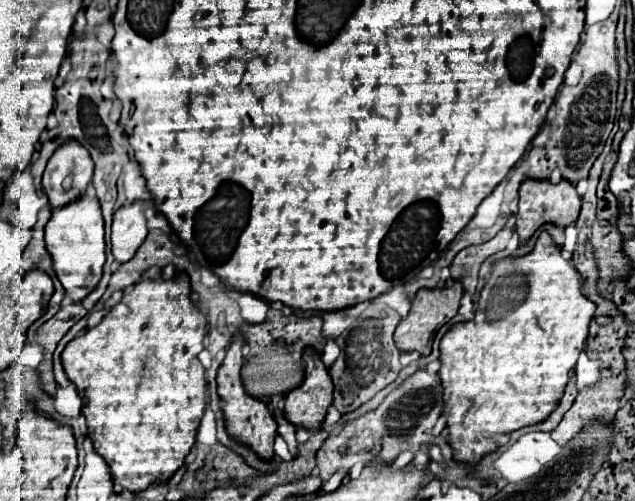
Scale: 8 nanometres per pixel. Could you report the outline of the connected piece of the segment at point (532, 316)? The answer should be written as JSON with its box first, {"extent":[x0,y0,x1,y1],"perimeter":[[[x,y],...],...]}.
{"extent":[440,230,596,464],"perimeter":[[[546,230],[540,232],[534,250],[522,256],[522,266],[526,266],[522,272],[532,272],[532,284],[526,300],[516,310],[498,320],[488,320],[480,310],[472,320],[454,324],[440,342],[440,378],[444,386],[448,440],[454,448],[454,458],[462,462],[476,464],[486,452],[496,450],[496,434],[514,432],[544,420],[560,402],[570,370],[576,366],[578,354],[586,346],[588,326],[596,312],[596,304],[584,296],[584,278],[574,268],[572,260],[562,258],[560,246],[554,244]]]}

